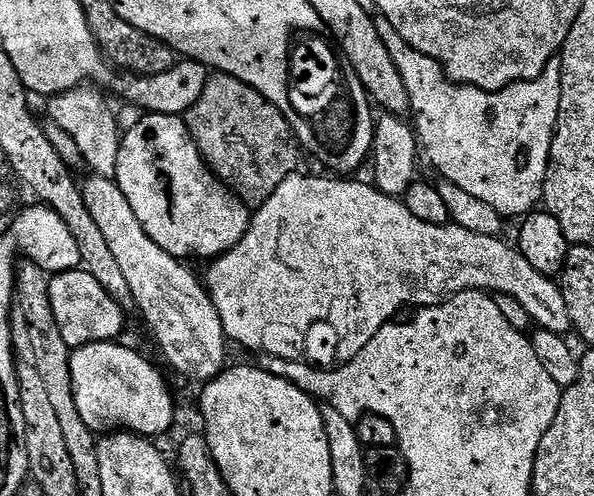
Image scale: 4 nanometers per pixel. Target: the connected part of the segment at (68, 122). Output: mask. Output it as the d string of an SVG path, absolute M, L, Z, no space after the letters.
M80 85L63 91L59 95L52 96L46 103L50 122L55 123L61 129L65 129L65 133L69 133L69 137L73 137L73 142L77 144L77 149L81 149L81 157L86 166L91 166L90 169L94 174L105 177L106 179L115 178L115 170L117 169L117 157L119 156L119 144L121 142L121 132L126 133L129 129L134 129L139 122L143 120L145 114L143 108L135 103L124 102L123 108L119 111L119 116L116 117L110 111L108 103L99 91L100 88L95 85Z

